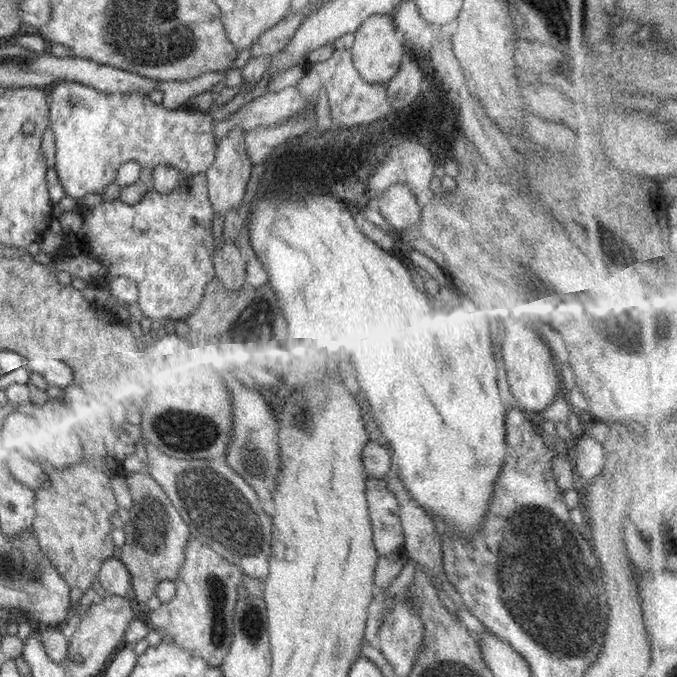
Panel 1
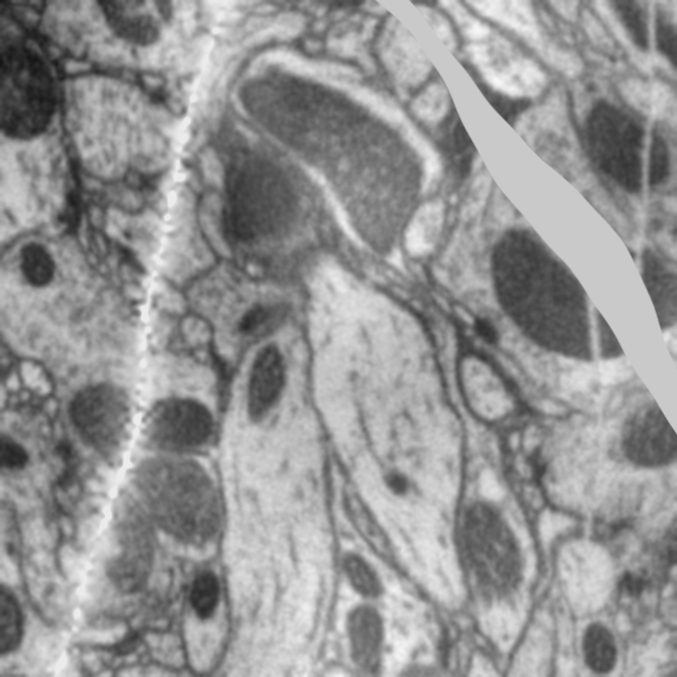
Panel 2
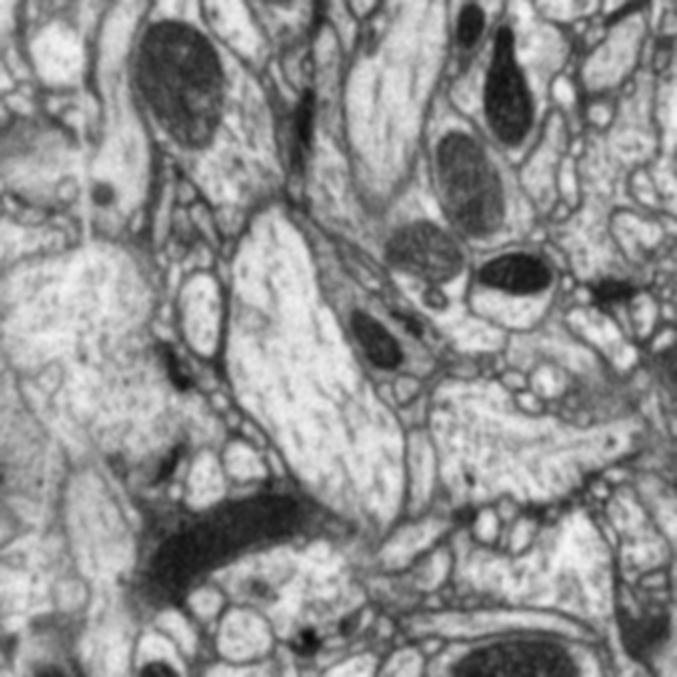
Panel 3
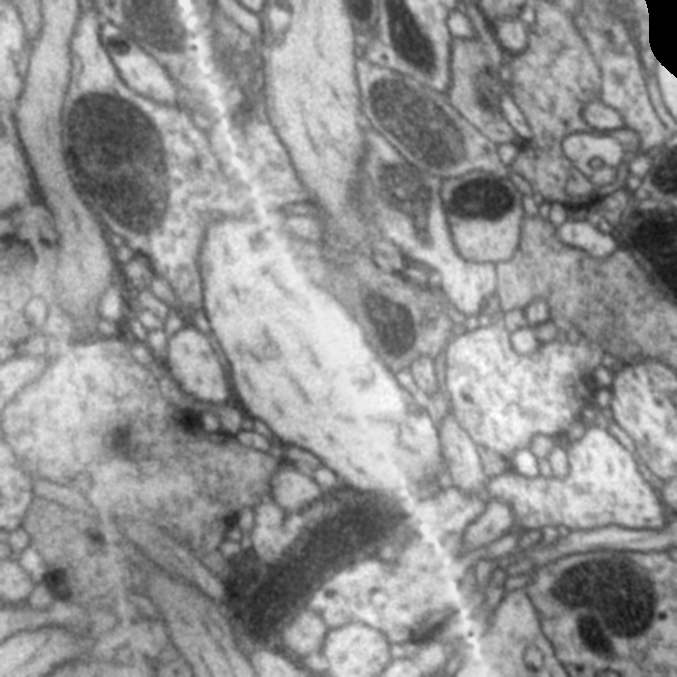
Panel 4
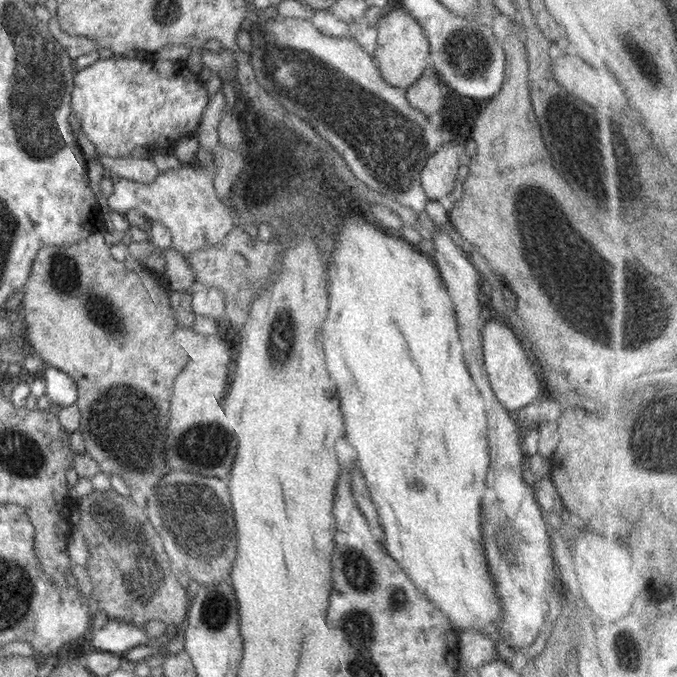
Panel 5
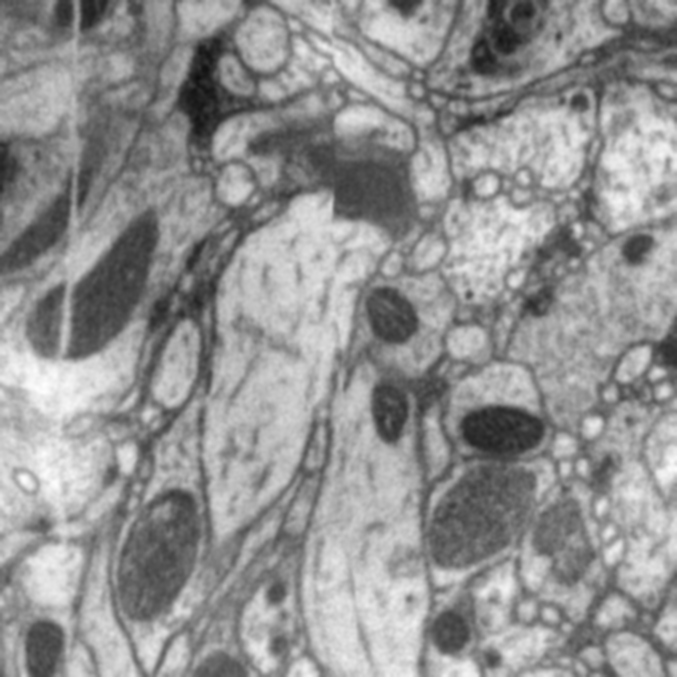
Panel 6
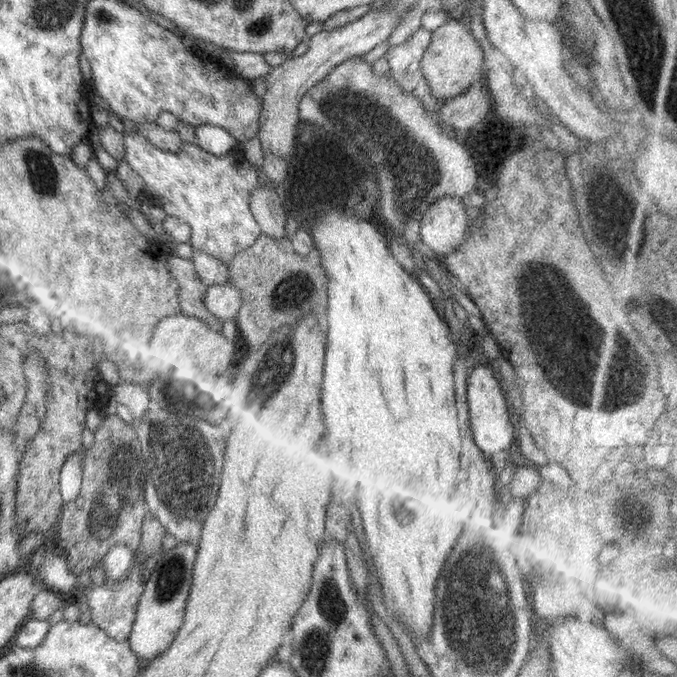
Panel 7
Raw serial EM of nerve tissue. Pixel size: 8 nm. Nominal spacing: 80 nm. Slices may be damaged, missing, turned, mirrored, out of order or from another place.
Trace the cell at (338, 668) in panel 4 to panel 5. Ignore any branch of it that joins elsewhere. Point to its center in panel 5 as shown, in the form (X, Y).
(403, 53)

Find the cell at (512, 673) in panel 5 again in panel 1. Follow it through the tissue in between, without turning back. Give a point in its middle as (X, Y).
(509, 667)

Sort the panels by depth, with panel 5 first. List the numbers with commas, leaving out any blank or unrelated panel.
5, 2, 7, 6, 1, 4, 3

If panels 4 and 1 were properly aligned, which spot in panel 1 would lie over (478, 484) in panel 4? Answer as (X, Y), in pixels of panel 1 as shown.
(221, 164)

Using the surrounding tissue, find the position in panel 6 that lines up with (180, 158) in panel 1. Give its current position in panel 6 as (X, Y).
(479, 167)

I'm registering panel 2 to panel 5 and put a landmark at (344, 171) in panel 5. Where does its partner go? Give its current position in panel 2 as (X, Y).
(324, 219)

